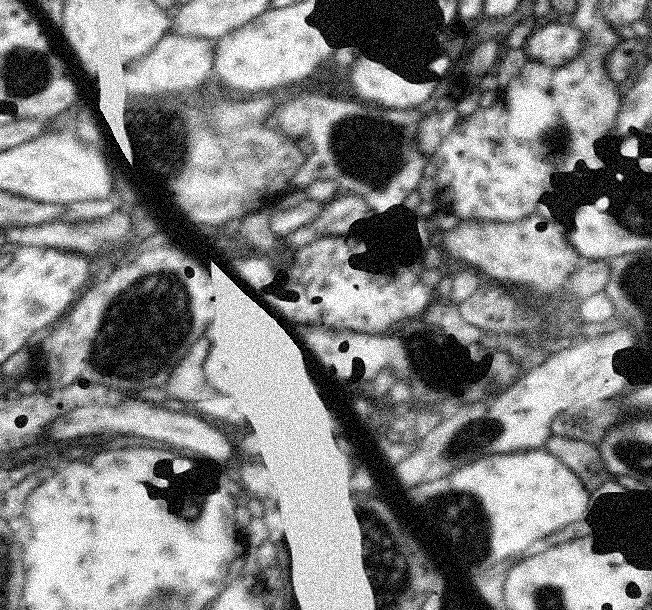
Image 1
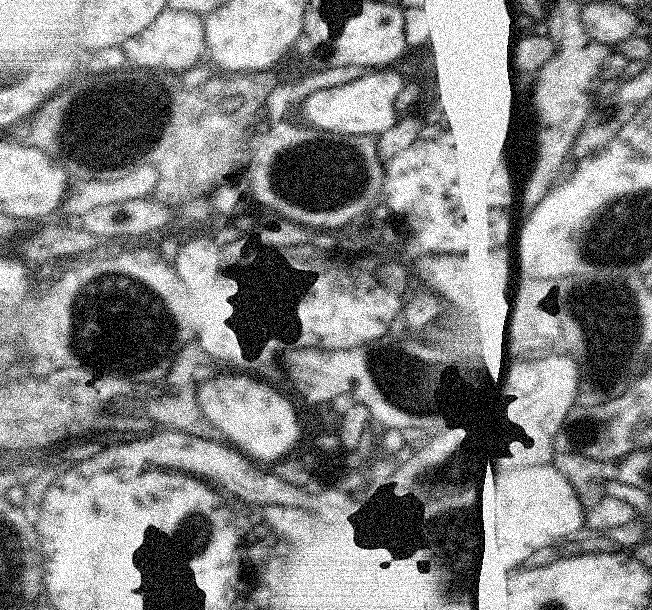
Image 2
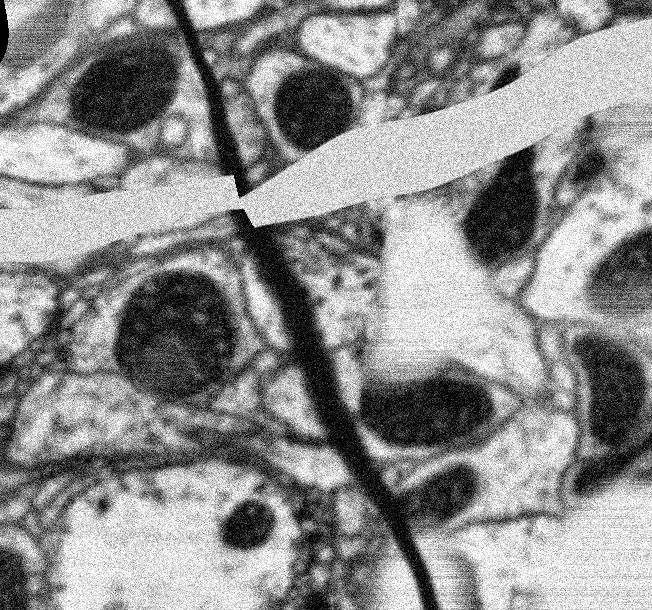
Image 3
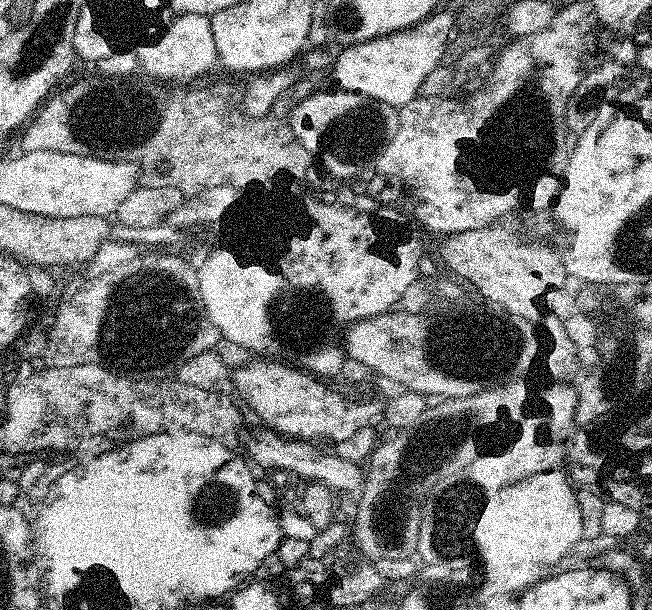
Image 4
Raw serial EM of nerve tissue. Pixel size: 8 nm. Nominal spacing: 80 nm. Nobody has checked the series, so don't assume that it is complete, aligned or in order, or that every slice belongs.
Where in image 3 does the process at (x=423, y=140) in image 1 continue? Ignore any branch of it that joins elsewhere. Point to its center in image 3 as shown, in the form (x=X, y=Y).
(x=391, y=104)

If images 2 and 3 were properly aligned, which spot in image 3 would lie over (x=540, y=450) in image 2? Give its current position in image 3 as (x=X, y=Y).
(x=544, y=496)

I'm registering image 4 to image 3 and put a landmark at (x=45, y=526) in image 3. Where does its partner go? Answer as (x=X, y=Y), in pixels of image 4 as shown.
(x=34, y=500)

